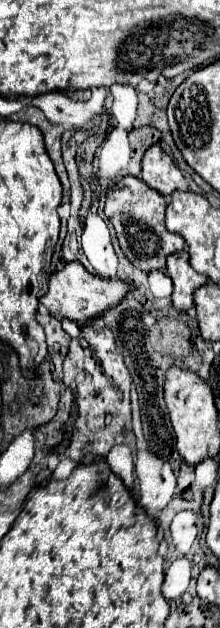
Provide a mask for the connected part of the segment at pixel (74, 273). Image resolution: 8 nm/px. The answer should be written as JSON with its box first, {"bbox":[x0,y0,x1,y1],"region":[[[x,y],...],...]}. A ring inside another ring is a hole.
{"bbox":[43,262,131,322],"region":[[[67,262],[61,272],[55,272],[49,280],[49,290],[43,296],[43,306],[53,314],[61,318],[69,318],[75,322],[85,322],[91,318],[97,318],[105,314],[107,310],[115,308],[131,290],[131,284],[121,278],[99,278],[89,274],[79,262]]]}

